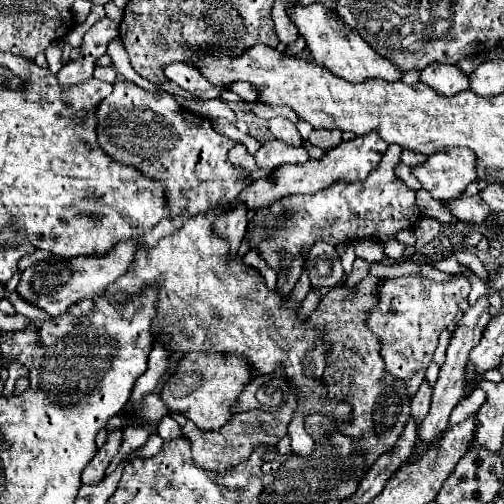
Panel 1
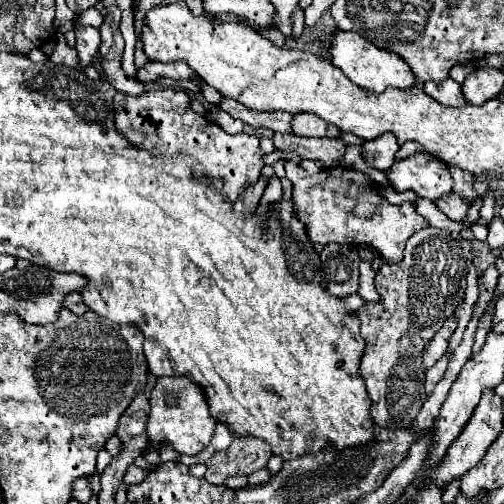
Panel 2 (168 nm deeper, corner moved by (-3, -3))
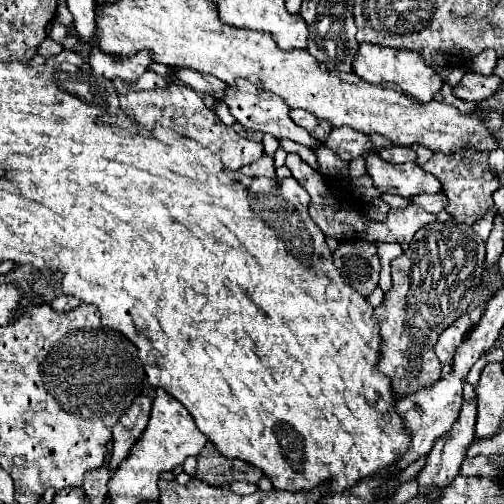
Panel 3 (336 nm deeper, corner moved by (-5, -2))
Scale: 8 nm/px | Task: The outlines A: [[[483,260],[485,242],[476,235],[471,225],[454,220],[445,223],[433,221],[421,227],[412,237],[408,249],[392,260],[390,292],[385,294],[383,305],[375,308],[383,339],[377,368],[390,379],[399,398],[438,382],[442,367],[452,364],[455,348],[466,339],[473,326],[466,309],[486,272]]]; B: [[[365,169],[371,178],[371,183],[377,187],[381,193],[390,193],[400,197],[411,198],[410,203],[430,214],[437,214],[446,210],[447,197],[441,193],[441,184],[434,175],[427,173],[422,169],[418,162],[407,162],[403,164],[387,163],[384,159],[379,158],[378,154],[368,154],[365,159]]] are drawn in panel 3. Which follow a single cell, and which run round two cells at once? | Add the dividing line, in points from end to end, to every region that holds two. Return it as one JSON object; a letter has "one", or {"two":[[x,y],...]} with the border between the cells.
{"A":{"two":[[466,314],[462,314],[455,319],[437,337],[433,345],[433,351],[442,366]]},"B":{"two":[[440,192],[420,192],[411,198]]}}

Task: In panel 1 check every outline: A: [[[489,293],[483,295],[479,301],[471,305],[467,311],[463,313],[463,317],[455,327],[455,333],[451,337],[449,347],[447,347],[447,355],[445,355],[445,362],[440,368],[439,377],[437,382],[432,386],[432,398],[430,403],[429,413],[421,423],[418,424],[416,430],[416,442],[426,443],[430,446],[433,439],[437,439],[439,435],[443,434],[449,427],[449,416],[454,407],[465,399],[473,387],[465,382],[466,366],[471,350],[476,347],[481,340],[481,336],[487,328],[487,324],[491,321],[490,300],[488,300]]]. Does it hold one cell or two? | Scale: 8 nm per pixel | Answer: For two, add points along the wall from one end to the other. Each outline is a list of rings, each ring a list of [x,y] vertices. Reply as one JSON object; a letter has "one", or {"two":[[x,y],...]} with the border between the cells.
{"A":"one"}

